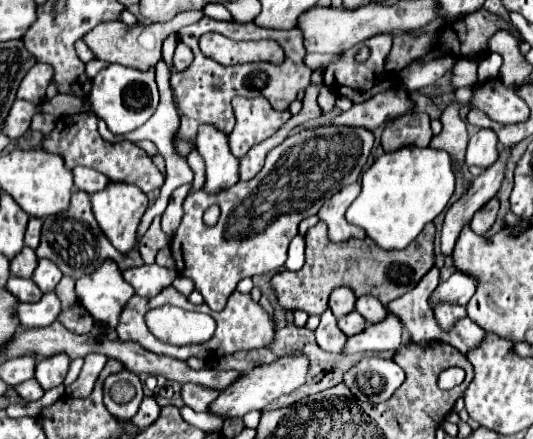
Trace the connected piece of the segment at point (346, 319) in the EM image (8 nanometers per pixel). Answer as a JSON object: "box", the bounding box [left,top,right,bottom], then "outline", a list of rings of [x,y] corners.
{"box":[338,310,366,336],"outline":[[[354,310],[354,312],[350,312],[350,314],[346,314],[346,316],[342,316],[342,318],[338,320],[338,328],[340,328],[346,336],[354,336],[354,334],[358,334],[358,332],[362,332],[362,330],[366,328],[366,320]]]}

